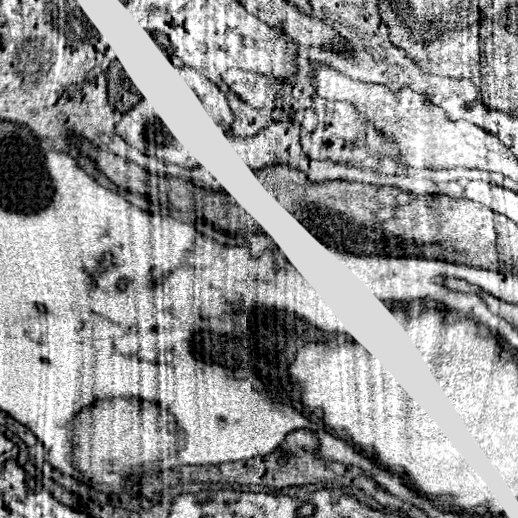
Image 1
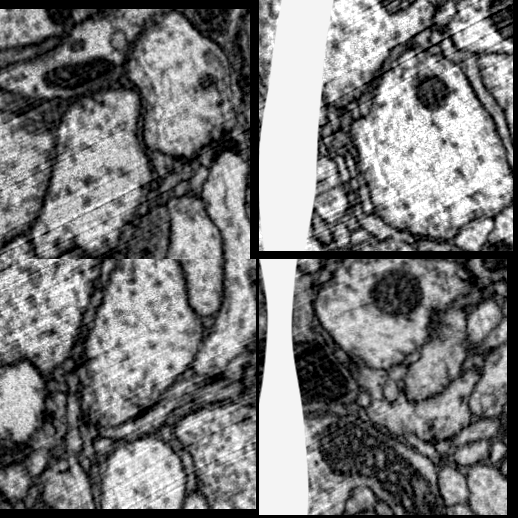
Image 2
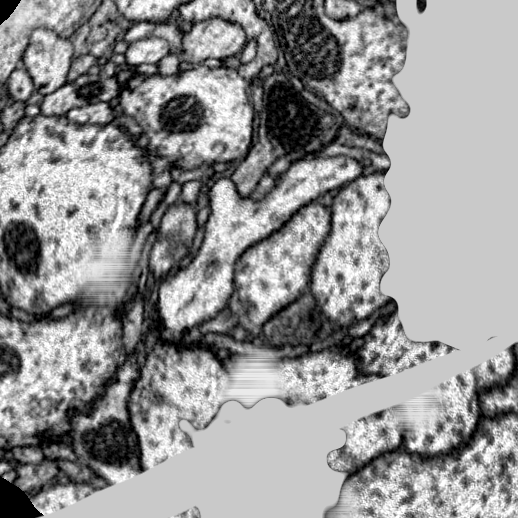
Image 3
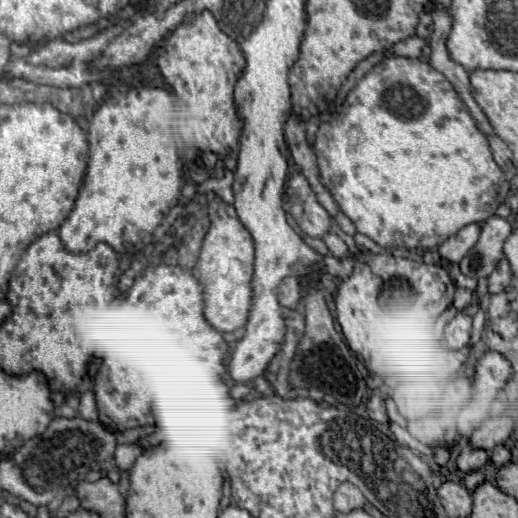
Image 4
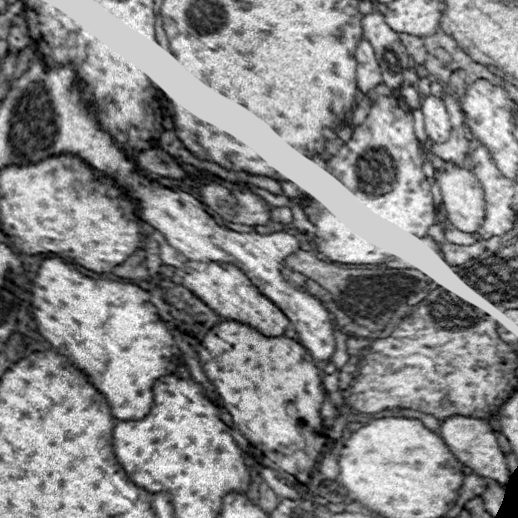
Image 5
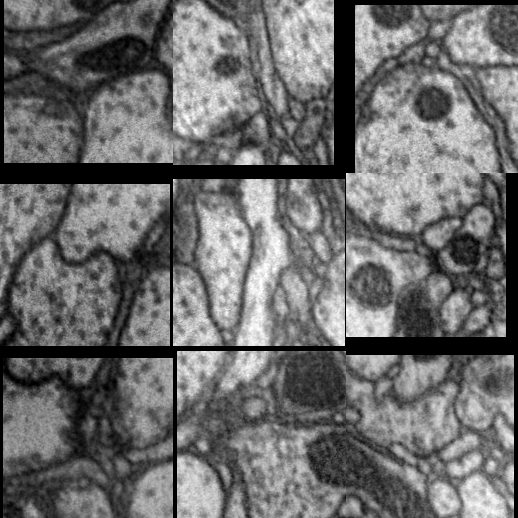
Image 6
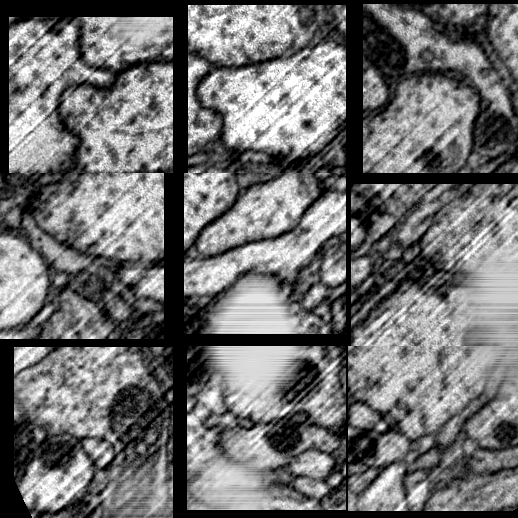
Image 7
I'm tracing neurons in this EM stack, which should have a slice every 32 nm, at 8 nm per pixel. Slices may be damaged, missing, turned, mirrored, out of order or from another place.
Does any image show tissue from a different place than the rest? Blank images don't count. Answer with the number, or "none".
1

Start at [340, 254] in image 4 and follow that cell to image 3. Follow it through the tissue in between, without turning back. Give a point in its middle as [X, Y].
[190, 188]

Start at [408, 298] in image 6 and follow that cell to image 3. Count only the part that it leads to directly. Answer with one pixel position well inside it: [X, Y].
[216, 39]

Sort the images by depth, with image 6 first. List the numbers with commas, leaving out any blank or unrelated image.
6, 7, 2, 3, 5, 4

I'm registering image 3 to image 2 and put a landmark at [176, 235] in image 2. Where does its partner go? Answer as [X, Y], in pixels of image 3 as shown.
[275, 305]

